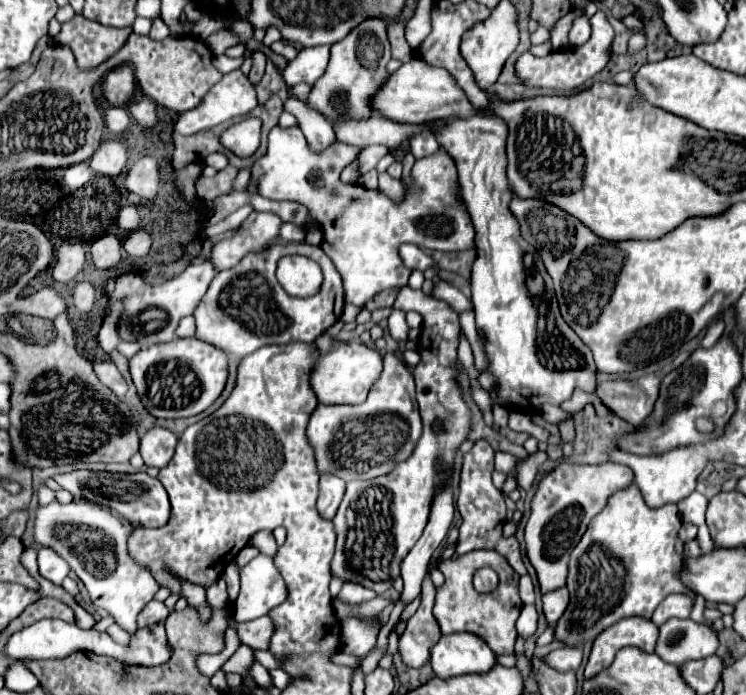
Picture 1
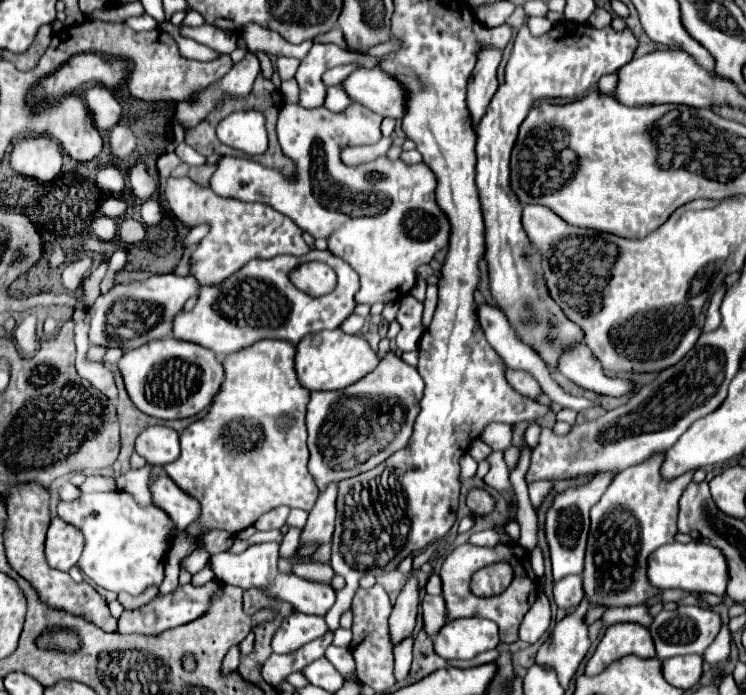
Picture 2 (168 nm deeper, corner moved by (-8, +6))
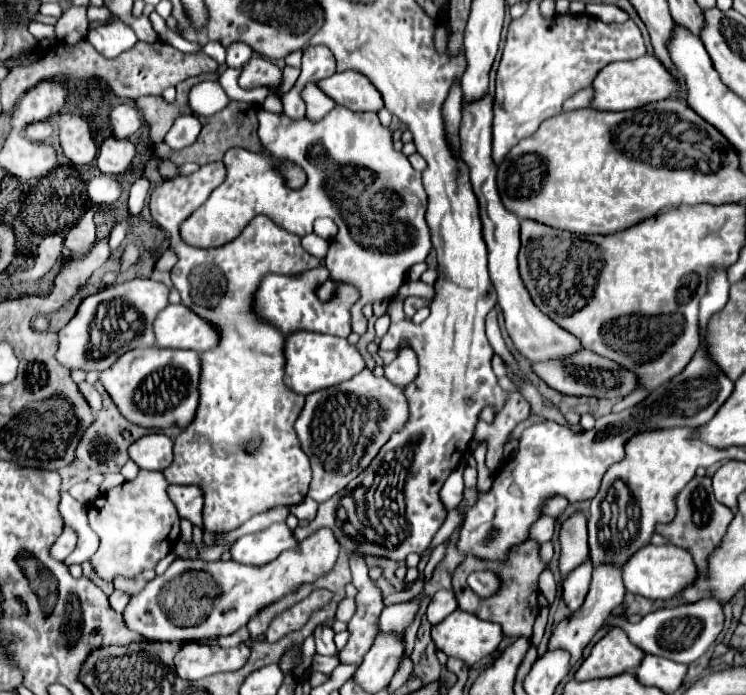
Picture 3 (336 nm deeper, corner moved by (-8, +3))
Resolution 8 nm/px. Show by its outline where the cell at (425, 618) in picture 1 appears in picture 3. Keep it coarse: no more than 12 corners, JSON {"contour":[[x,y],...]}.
{"contour":[[436,591],[426,617],[438,625],[458,603],[452,591]]}

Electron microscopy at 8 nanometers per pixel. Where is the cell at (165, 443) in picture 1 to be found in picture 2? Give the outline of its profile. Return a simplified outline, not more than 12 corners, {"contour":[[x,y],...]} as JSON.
{"contour":[[150,426],[134,450],[164,466],[180,456],[178,432]]}

